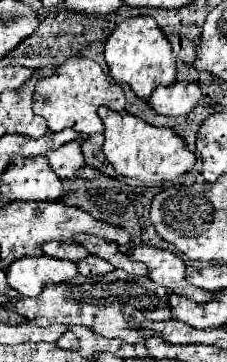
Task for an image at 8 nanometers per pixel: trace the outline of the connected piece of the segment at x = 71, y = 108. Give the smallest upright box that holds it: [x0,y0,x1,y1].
[34,58,126,136]

